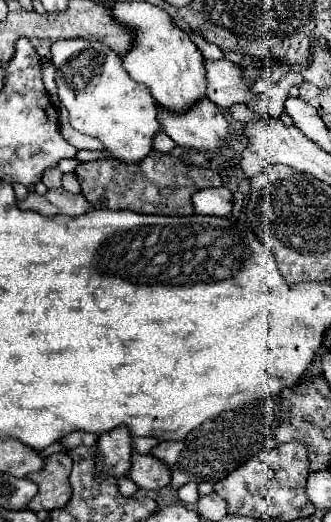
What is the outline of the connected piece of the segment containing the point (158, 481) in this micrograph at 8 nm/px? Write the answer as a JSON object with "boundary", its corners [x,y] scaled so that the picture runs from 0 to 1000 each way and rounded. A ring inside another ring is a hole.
{"boundary":[[[402,868],[396,872],[396,898],[378,910],[396,918],[420,937],[486,937],[505,933],[517,921],[517,902],[498,887],[456,872]]]}

